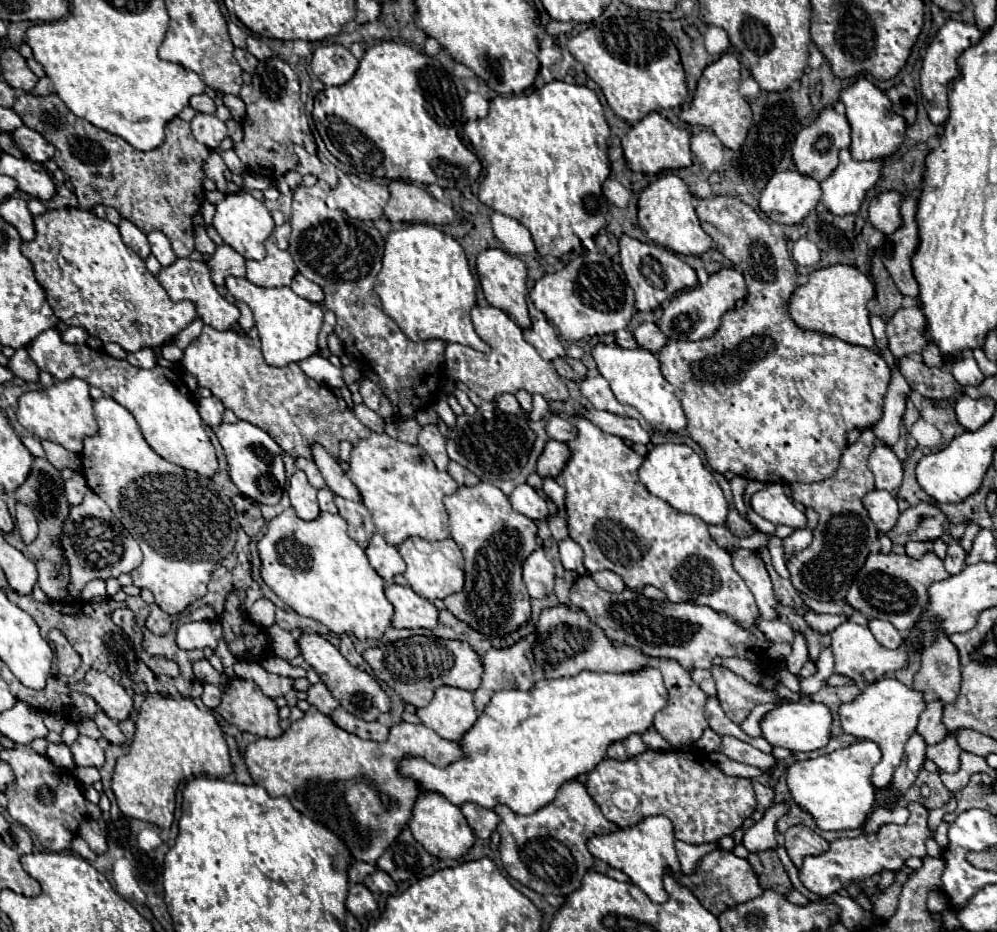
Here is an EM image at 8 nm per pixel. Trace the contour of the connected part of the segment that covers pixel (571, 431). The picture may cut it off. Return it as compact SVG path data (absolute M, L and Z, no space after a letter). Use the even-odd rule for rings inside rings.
M551 415L551 419L547 421L547 433L551 439L571 441L571 437L575 437L575 427L567 419L559 415Z

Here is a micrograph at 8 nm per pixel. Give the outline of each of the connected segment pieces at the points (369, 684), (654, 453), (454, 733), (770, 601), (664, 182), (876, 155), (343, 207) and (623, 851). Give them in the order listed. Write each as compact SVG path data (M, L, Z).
M305 631L297 643L299 643L301 655L305 657L305 661L317 671L321 681L327 685L327 689L331 689L331 695L341 703L341 707L345 711L349 711L351 715L355 715L355 717L359 717L363 721L375 721L379 717L379 711L381 713L391 711L391 699L379 687L377 679L371 677L369 673L357 669L357 667L351 667L351 663L327 639L323 639L317 633L307 633Z
M661 443L655 445L639 469L641 483L659 499L667 501L681 513L691 513L701 517L709 525L721 525L727 517L727 501L721 487L717 485L711 471L705 469L697 451L683 443Z
M449 685L439 687L431 703L417 709L417 715L423 725L447 741L459 741L479 719L479 711L473 705L473 693Z
M737 549L733 553L733 567L737 573L743 577L751 593L755 595L759 613L765 619L777 619L775 615L775 593L771 579L767 575L767 569L761 561L761 555L757 551L747 551L747 549Z
M672 172L659 175L639 193L639 225L651 241L681 255L703 255L713 247L713 239L701 229L687 185Z
M859 77L853 85L849 85L847 89L841 91L841 101L845 105L845 115L847 115L849 125L851 125L853 141L851 141L849 151L855 159L859 159L859 161L881 159L881 157L889 157L897 151L897 147L905 139L907 123L903 121L903 117L899 117L891 109L891 99L887 97L885 91L875 87L869 79Z
M339 173L339 185L335 189L323 180L318 180L315 185L325 191L325 205L329 209L345 211L347 215L363 221L379 219L383 215L383 205L389 199L385 185L379 185L373 179L361 179L357 175Z
M655 815L655 817L645 817L643 821L625 827L625 829L617 829L613 833L607 835L593 835L587 839L587 849L593 857L601 859L603 863L623 871L625 875L629 875L629 879L641 887L651 901L655 903L665 903L667 901L667 893L663 889L663 875L665 875L665 867L671 867L673 871L679 871L679 861L677 861L677 853L675 853L675 835L673 835L673 825L665 815Z

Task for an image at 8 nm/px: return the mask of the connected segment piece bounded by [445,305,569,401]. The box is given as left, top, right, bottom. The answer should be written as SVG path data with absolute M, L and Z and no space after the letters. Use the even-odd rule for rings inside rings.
M473 307L471 321L476 333L491 347L489 353L479 353L465 345L449 345L445 349L445 363L451 377L461 379L469 389L473 389L479 397L491 401L497 393L509 391L515 393L517 389L527 389L531 395L541 393L547 401L563 401L569 397L567 387L563 385L561 377L555 373L553 365L537 353L533 345L529 345L521 329L497 307ZM507 329L513 329L513 339L507 335Z

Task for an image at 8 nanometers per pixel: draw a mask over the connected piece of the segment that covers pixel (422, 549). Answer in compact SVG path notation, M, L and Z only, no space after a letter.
M411 537L399 545L399 553L407 563L407 571L403 575L419 597L435 601L435 599L445 599L463 589L465 561L461 549L455 545L451 537L443 541L423 541L419 537Z

